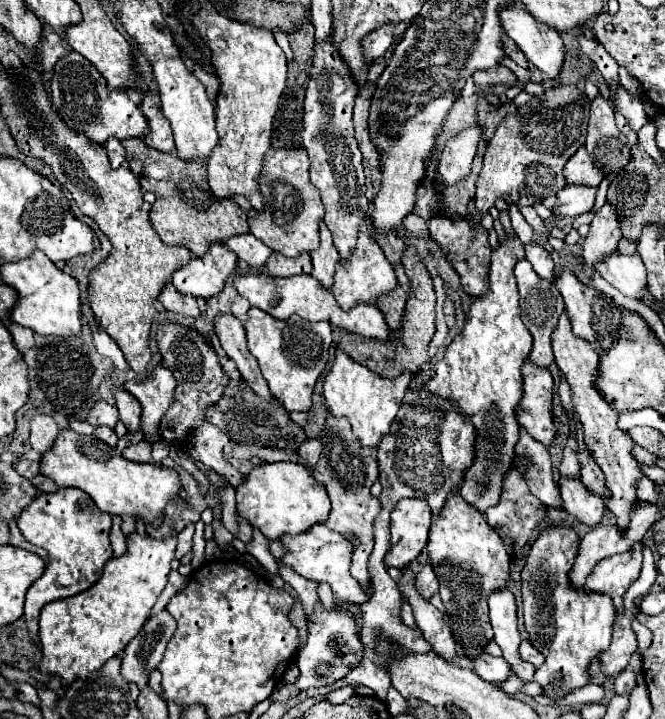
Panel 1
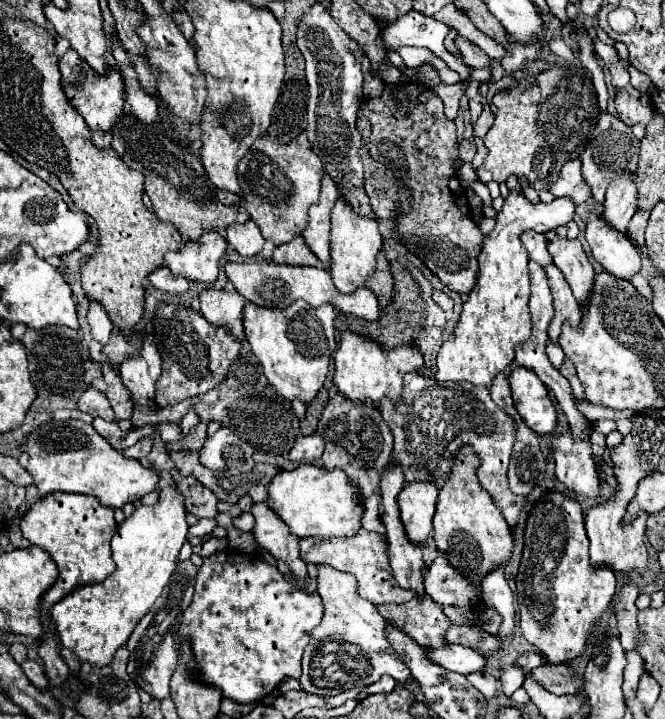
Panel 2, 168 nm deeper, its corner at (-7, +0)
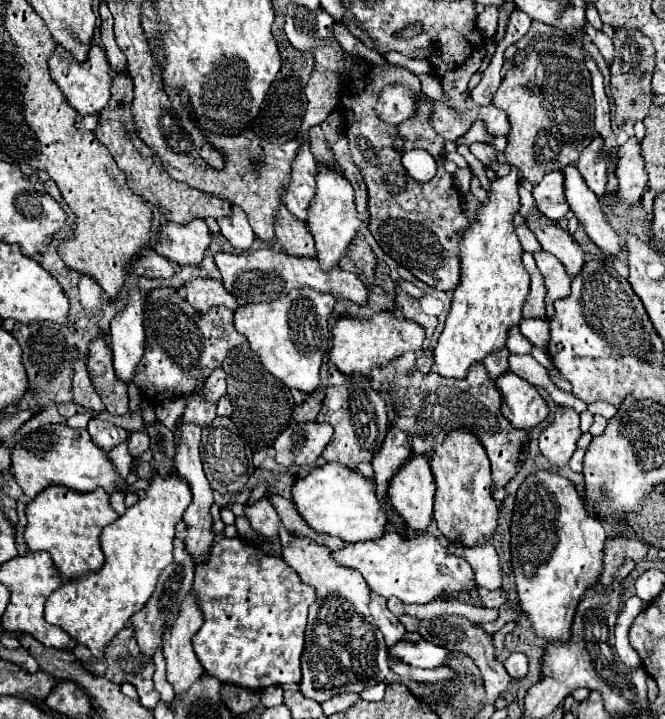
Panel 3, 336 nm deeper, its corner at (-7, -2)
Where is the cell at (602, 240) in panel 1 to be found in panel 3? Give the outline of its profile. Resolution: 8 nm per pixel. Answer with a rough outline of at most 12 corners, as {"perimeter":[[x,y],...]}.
{"perimeter":[[629,137],[619,147],[615,201],[635,205],[647,189],[641,143]]}

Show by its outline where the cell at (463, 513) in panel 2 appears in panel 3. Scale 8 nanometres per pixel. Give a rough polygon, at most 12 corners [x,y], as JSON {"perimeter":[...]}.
{"perimeter":[[451,431],[431,451],[435,521],[449,541],[493,537],[481,441]]}

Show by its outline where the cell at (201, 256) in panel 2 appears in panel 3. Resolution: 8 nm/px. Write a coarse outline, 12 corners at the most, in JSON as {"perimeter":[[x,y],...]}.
{"perimeter":[[203,219],[159,227],[155,251],[179,265],[201,263],[211,243]]}

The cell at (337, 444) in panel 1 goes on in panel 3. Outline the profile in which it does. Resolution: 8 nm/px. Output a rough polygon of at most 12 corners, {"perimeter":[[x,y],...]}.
{"perimeter":[[329,367],[317,421],[333,439],[323,459],[357,469],[389,429],[365,375]]}

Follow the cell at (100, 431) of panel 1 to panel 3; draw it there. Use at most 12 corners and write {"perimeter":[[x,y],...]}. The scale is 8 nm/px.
{"perimeter":[[97,417],[87,433],[103,451],[127,439],[127,431]]}

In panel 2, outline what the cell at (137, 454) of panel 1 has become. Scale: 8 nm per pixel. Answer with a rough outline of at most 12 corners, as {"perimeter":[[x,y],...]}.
{"perimeter":[[139,439],[133,447],[125,449],[123,455],[145,461],[151,453],[153,439]]}

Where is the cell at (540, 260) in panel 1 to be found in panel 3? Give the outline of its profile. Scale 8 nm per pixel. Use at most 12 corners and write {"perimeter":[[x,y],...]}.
{"perimeter":[[521,215],[513,217],[521,247],[531,253],[539,251],[537,237],[525,225]]}

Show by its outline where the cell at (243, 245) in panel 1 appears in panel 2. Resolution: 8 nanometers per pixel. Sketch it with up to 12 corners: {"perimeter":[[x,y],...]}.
{"perimeter":[[253,221],[229,225],[227,243],[243,257],[263,251],[265,239]]}

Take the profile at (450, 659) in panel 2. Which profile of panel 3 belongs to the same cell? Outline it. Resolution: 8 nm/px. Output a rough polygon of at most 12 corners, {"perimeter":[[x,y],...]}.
{"perimeter":[[401,641],[389,657],[413,667],[435,669],[449,651],[427,641]]}

